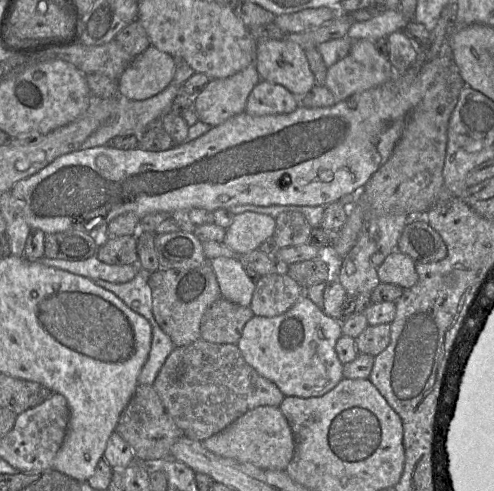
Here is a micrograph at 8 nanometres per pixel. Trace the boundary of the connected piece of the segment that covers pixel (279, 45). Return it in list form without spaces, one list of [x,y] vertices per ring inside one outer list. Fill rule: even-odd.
[[[290,40],[257,41],[254,64],[261,80],[281,85],[296,97],[316,85],[305,50]]]

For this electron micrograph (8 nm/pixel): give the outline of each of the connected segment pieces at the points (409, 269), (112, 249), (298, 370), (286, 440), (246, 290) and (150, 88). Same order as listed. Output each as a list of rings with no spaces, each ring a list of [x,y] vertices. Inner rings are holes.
[[[399,251],[389,253],[383,263],[377,267],[381,283],[395,284],[410,288],[418,282],[418,274],[414,260]]]
[[[126,235],[108,239],[98,248],[96,257],[109,265],[138,265],[136,237]]]
[[[305,294],[285,313],[276,317],[254,315],[244,326],[237,342],[244,360],[261,376],[273,382],[284,396],[300,398],[319,397],[332,390],[343,378],[343,364],[338,359],[335,346],[342,336],[338,319],[326,315]]]
[[[258,406],[248,410],[225,429],[202,441],[202,444],[219,456],[251,463],[262,469],[282,471],[285,471],[295,451],[292,430],[276,406]]]
[[[217,257],[207,262],[216,275],[221,297],[240,306],[249,306],[255,283],[246,274],[240,261]]]
[[[151,45],[134,57],[121,74],[118,94],[129,100],[146,100],[169,86],[174,74],[174,57]]]

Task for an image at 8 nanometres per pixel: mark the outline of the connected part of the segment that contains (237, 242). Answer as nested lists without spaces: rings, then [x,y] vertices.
[[[255,212],[239,213],[225,229],[223,243],[238,255],[243,255],[258,249],[266,239],[272,237],[275,226],[275,219],[271,216]]]

